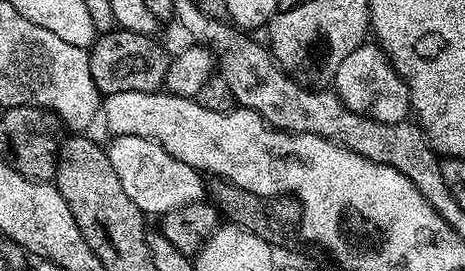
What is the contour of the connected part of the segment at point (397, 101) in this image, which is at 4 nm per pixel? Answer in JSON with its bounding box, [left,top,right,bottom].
[334,41,409,123]

